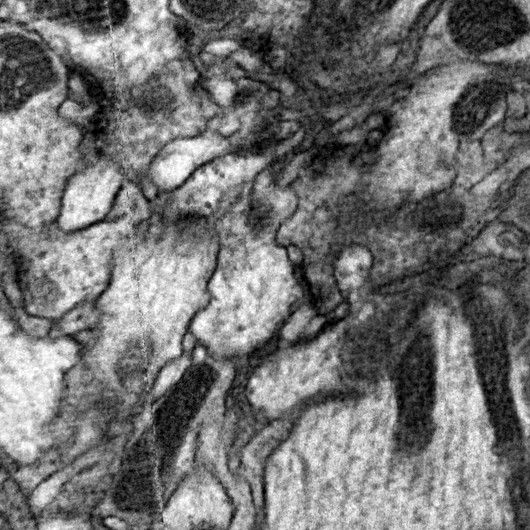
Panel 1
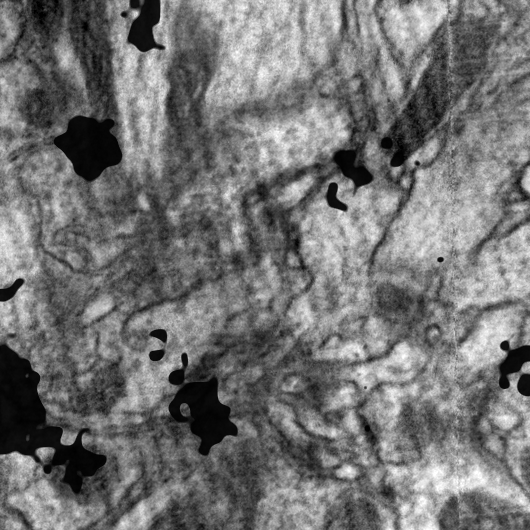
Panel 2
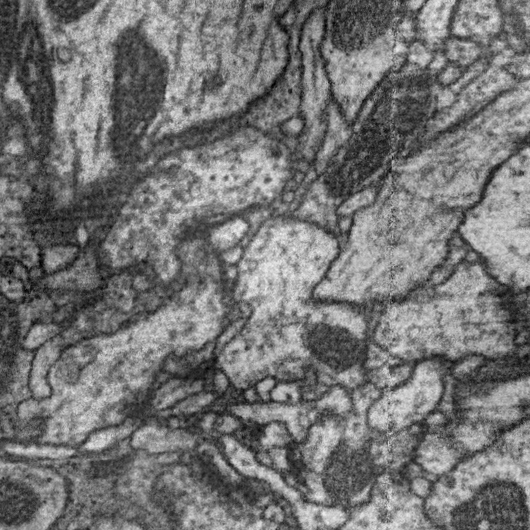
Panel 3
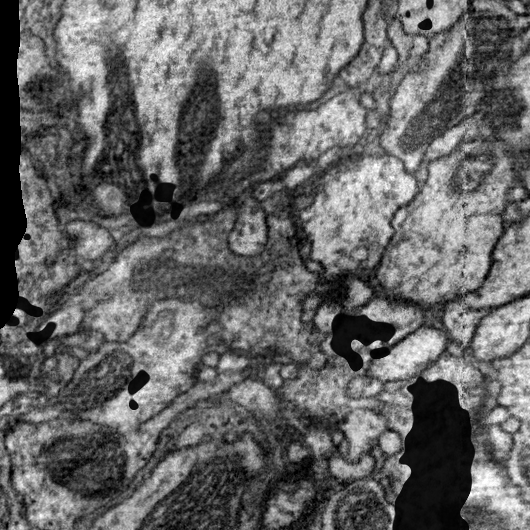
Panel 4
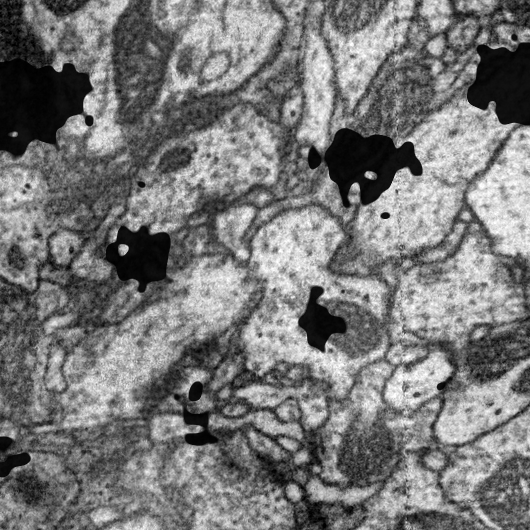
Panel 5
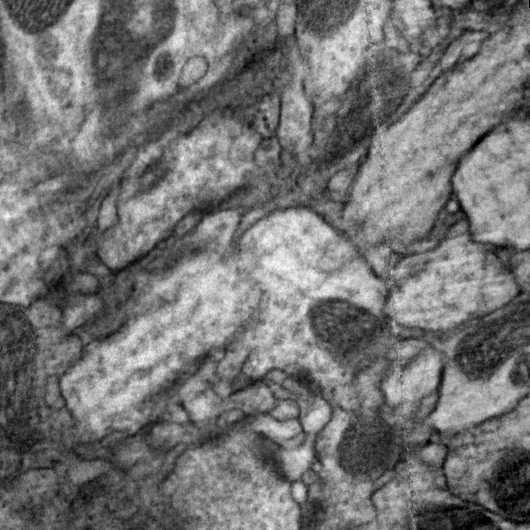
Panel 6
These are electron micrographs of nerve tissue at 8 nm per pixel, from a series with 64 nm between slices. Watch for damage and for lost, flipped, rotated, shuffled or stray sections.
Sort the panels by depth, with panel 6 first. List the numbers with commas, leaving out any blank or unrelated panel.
6, 5, 3, 2, 1, 4

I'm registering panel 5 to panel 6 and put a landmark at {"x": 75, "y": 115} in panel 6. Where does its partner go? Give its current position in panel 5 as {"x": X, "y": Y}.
{"x": 96, "y": 101}

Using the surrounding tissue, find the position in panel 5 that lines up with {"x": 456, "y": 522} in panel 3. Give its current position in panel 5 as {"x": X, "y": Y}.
{"x": 475, "y": 495}

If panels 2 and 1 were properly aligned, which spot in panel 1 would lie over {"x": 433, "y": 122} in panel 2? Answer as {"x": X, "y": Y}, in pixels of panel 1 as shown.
{"x": 168, "y": 402}

